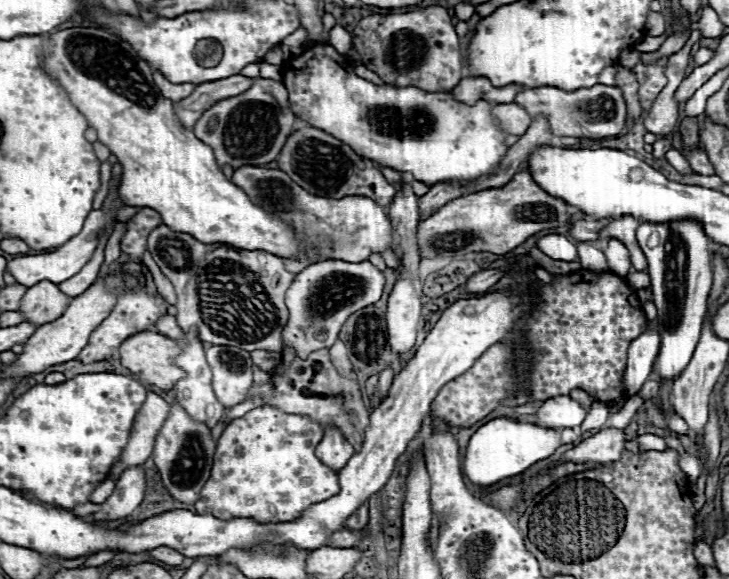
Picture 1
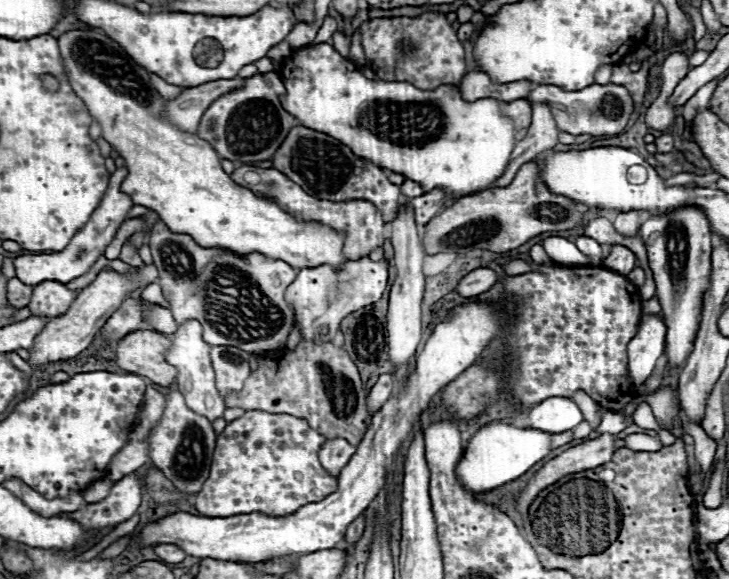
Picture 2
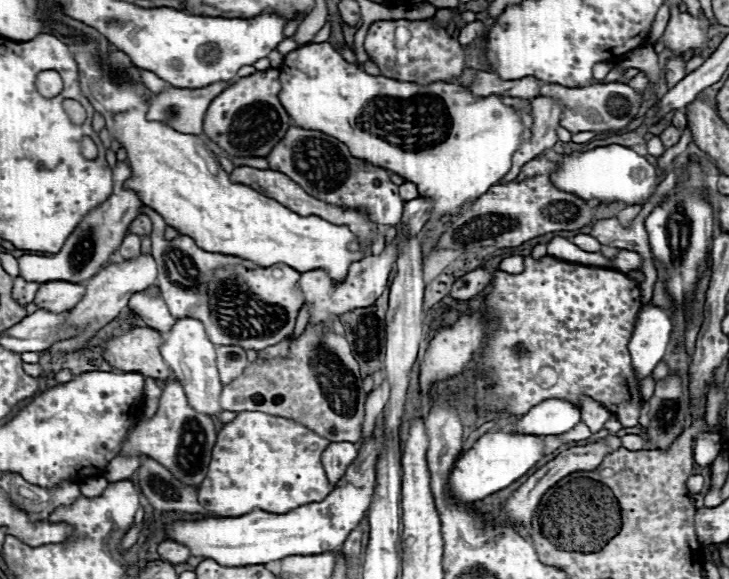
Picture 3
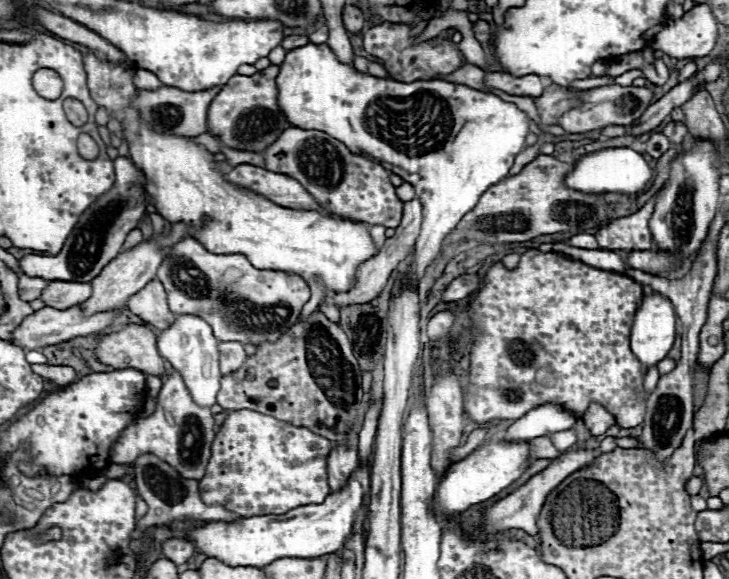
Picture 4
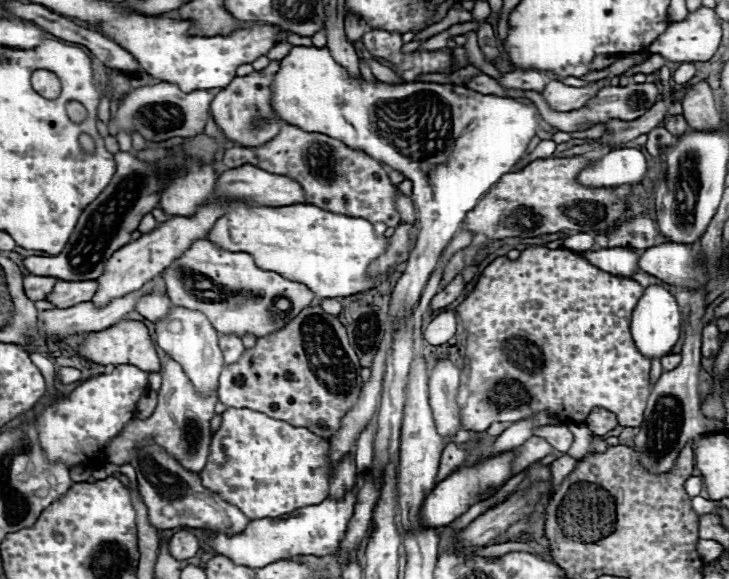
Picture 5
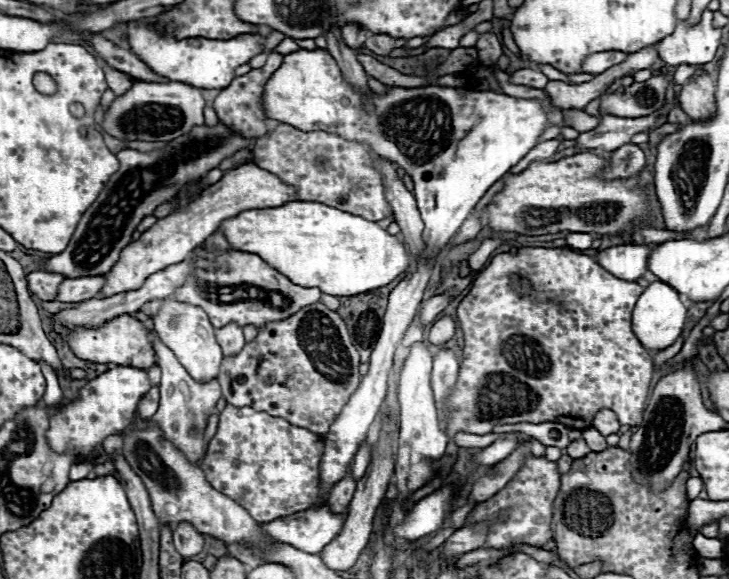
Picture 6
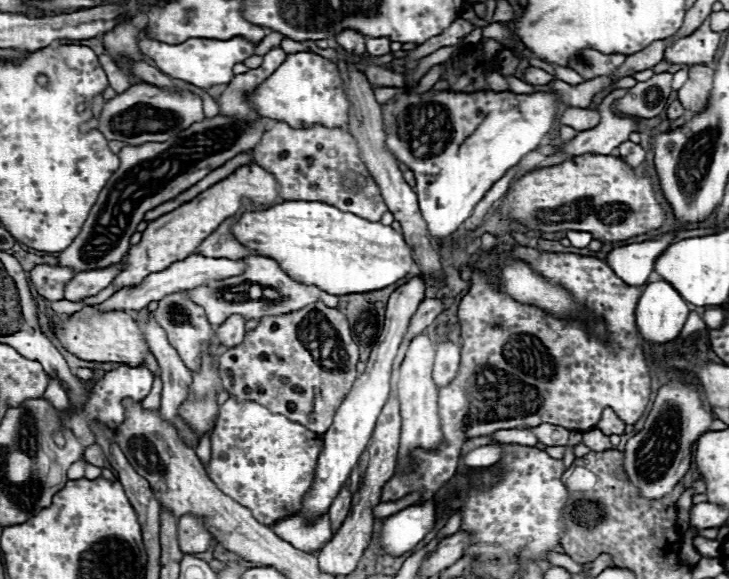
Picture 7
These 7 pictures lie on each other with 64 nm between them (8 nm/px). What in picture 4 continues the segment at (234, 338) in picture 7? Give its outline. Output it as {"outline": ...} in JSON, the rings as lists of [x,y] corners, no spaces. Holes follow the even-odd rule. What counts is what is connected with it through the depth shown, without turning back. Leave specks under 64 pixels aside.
{"outline":[[[220,342],[220,370],[222,374],[230,374],[242,366],[246,360],[244,346],[240,342]]]}

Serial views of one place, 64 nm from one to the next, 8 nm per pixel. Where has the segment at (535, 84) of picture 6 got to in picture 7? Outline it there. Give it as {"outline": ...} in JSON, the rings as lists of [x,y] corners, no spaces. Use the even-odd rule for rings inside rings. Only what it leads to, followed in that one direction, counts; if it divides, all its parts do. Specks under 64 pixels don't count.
{"outline":[[[528,68],[528,70],[524,72],[522,80],[526,80],[528,84],[548,84],[548,82],[554,80],[554,76],[548,74],[548,72],[542,70],[542,68]]]}

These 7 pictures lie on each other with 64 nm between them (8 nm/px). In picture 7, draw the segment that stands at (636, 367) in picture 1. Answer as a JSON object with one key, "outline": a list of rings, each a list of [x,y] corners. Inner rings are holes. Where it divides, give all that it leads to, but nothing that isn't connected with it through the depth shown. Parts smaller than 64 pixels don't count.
{"outline":[[[666,280],[646,284],[638,306],[636,324],[640,334],[652,344],[674,340],[690,314],[688,304]]]}

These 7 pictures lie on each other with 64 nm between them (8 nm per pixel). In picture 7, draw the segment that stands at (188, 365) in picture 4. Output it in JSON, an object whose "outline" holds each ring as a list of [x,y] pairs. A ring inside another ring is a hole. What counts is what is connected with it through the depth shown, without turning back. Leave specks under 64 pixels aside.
{"outline":[[[174,292],[174,294],[168,294],[166,298],[160,300],[160,306],[154,310],[154,318],[166,330],[166,336],[168,336],[170,344],[178,350],[184,364],[190,370],[198,370],[200,368],[202,342],[204,340],[214,340],[214,328],[206,320],[204,310],[198,304],[194,304],[186,292]]]}

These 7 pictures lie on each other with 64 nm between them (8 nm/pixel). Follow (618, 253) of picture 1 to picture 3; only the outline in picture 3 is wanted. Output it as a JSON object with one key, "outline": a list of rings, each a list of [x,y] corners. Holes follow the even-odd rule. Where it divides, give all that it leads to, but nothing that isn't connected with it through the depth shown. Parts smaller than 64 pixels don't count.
{"outline":[[[620,250],[620,254],[616,258],[612,258],[612,264],[616,270],[628,274],[630,270],[640,270],[642,268],[642,256],[634,254],[630,250]]]}

